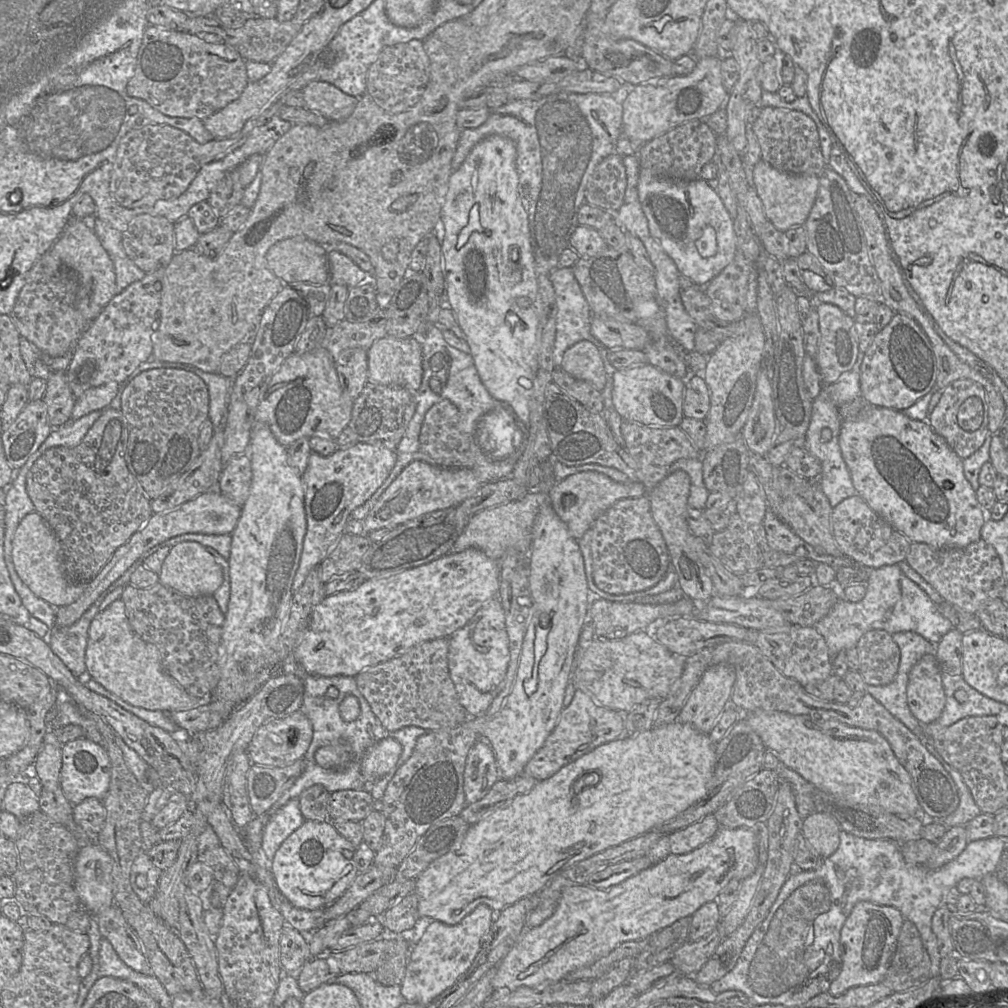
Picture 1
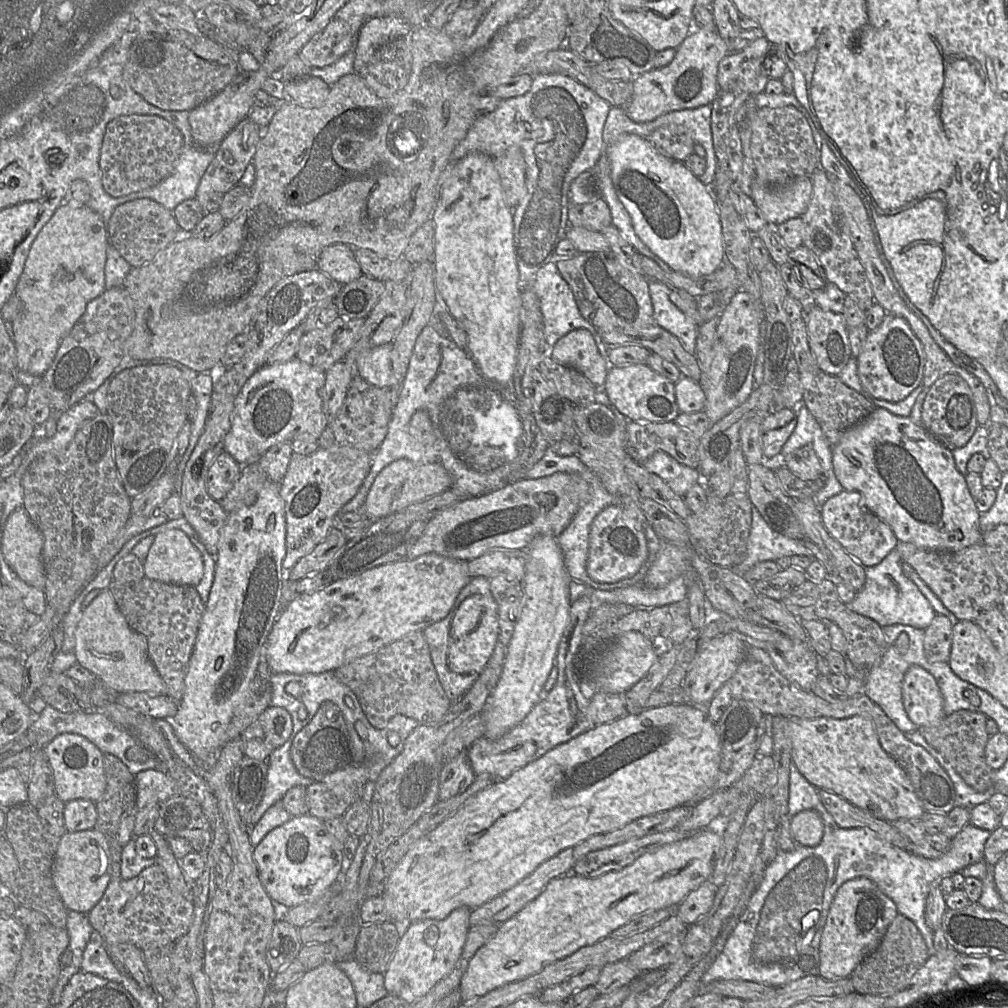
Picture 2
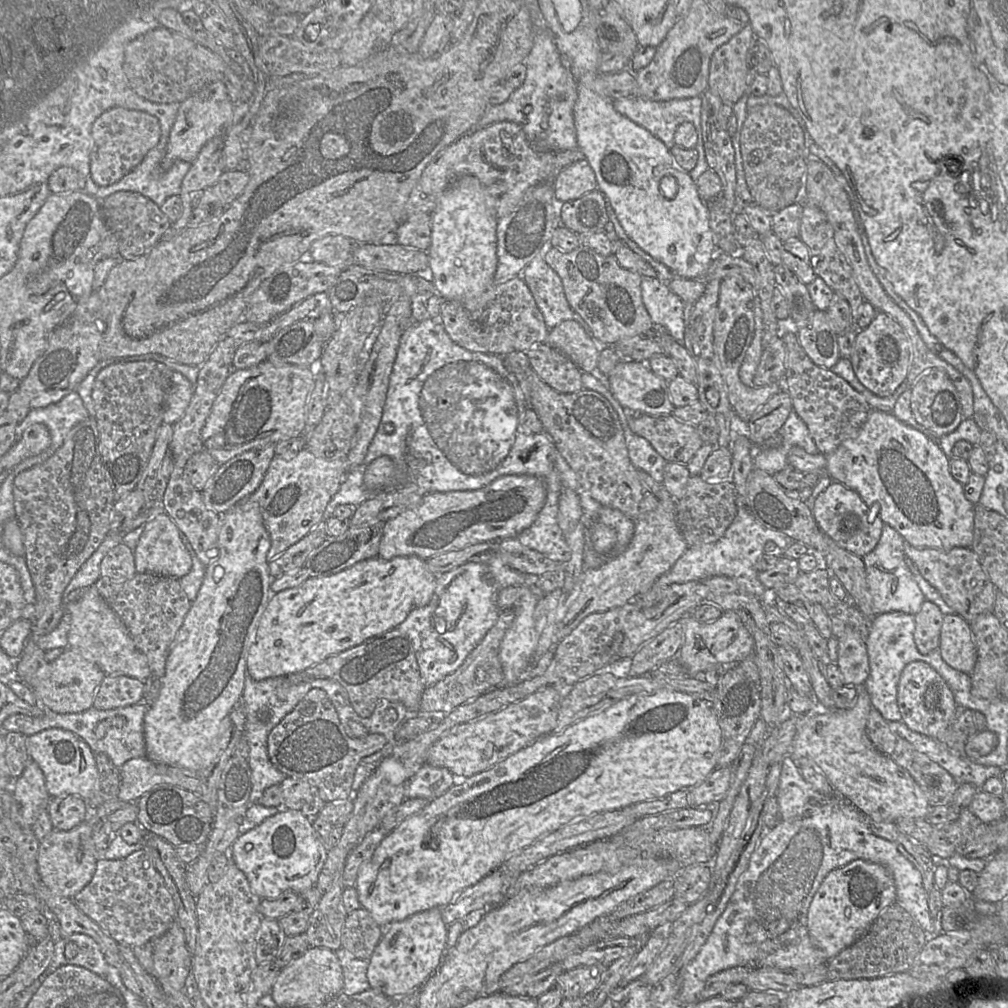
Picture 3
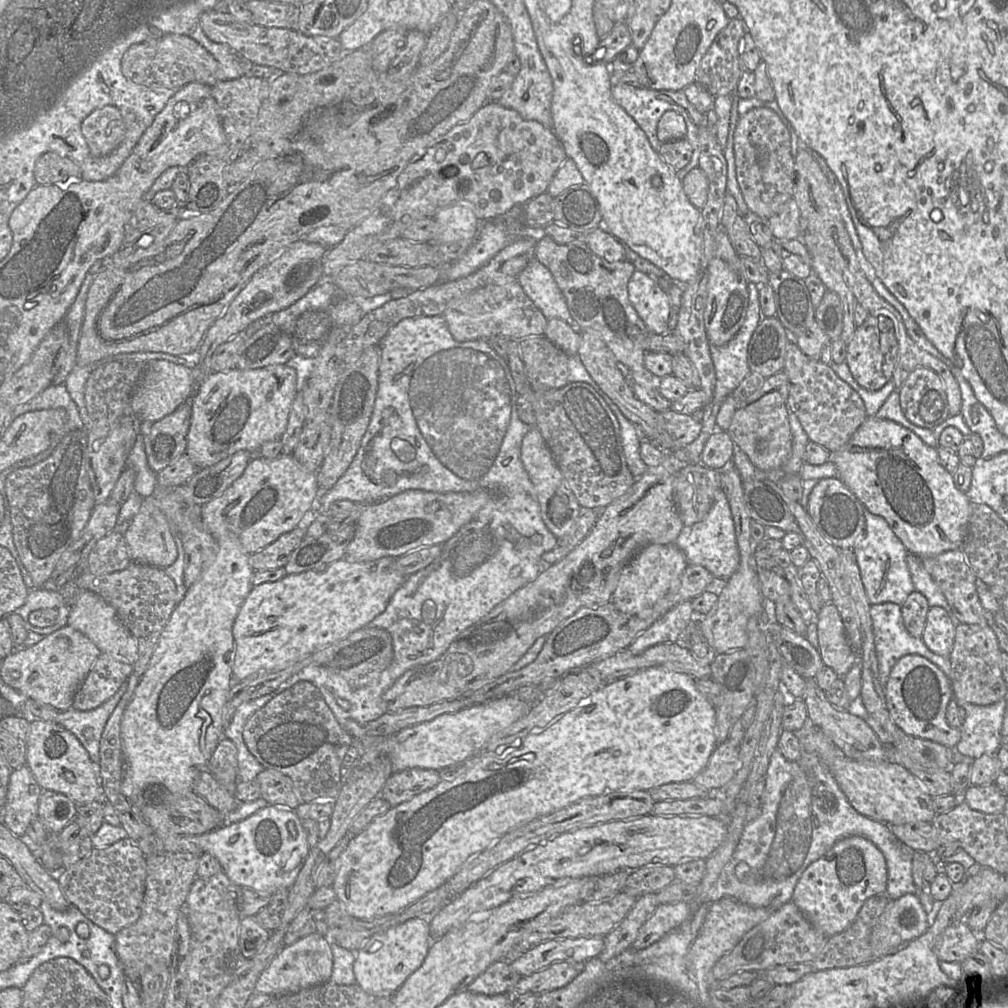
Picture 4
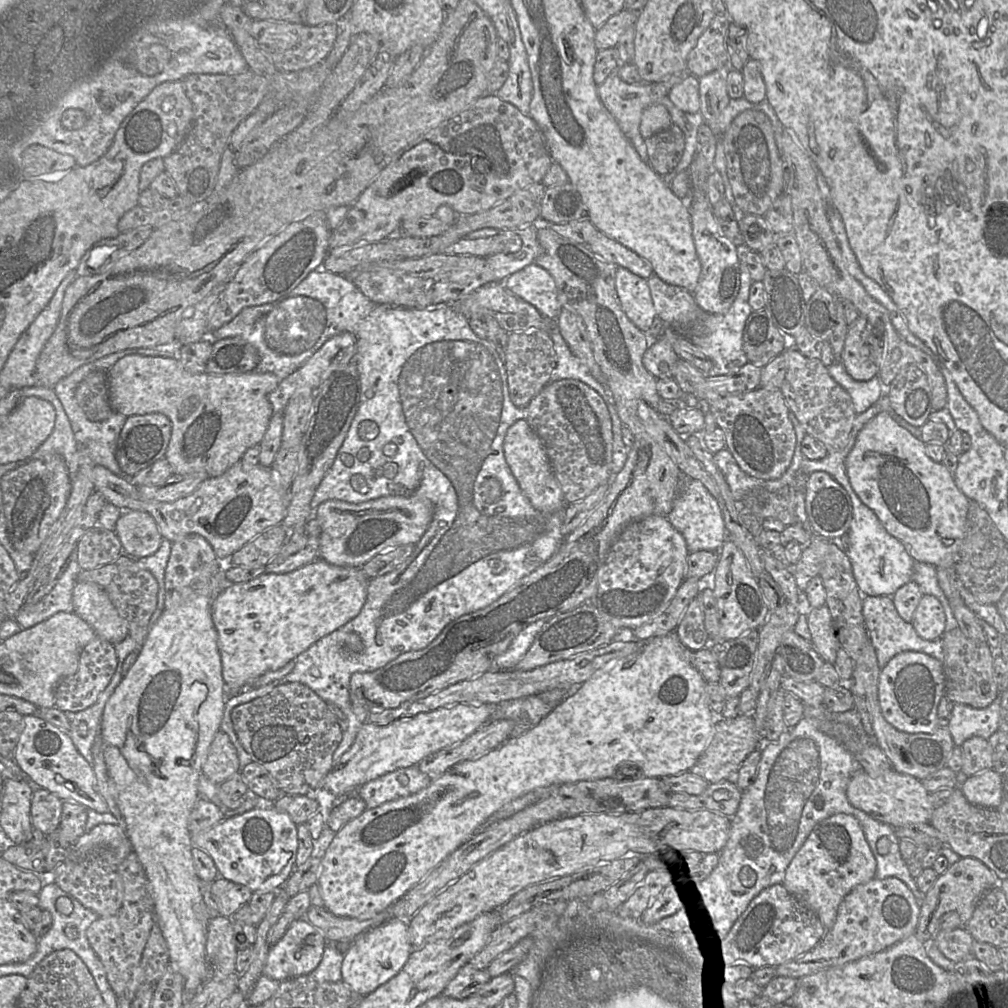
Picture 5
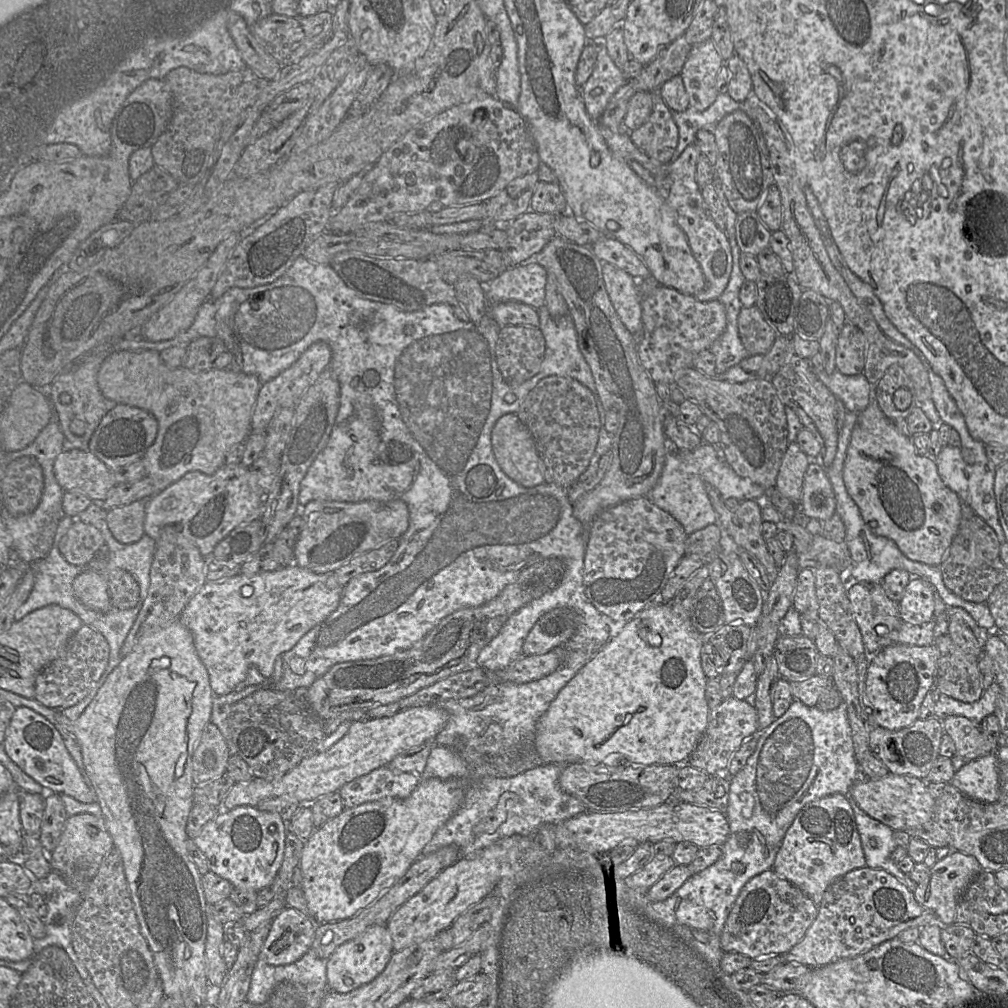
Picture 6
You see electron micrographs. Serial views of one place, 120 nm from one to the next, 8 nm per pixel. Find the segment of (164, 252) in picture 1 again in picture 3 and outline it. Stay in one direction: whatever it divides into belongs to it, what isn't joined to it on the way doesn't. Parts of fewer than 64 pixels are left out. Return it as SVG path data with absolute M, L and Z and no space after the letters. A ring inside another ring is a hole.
M118 191L101 201L106 226L118 242L119 258L124 260L142 256L157 245L172 223L151 199L138 192Z

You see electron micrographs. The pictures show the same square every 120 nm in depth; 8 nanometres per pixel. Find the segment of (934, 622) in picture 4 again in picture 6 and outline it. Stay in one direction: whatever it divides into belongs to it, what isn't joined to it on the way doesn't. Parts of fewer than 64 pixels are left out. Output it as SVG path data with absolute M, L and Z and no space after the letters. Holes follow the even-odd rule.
M912 576L899 605L899 617L907 624L921 625L935 618L936 590L926 580Z

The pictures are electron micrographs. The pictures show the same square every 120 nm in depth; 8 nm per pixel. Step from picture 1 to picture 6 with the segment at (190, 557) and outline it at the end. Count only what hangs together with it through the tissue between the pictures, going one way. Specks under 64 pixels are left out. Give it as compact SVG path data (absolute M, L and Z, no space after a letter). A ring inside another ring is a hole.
M136 500L107 511L107 525L115 540L123 544L132 544L145 535L144 521L147 501Z

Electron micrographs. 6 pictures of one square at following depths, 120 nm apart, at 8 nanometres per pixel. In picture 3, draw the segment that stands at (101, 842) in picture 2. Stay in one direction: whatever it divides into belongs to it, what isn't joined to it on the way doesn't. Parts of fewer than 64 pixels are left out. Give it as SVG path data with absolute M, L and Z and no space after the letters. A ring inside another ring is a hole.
M108 815L85 820L69 831L53 830L40 841L37 857L38 871L43 884L53 893L72 899L91 881L97 862L92 830L93 826L106 816Z

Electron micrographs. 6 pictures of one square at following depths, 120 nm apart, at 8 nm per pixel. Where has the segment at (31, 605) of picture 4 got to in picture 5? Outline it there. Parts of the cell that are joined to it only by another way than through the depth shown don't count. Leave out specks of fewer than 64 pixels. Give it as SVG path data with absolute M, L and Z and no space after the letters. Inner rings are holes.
M69 558L52 590L34 606L20 611L16 617L18 624L23 629L27 629L57 612L74 612L72 590L81 570L76 559Z

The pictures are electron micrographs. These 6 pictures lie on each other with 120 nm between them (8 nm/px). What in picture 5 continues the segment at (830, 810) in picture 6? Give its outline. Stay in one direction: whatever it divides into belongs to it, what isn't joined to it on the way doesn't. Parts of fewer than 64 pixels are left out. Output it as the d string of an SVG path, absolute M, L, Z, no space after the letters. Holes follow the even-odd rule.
M834 814L820 821L788 865L783 885L820 919L826 930L833 927L843 898L855 887L876 876L877 862L858 820Z

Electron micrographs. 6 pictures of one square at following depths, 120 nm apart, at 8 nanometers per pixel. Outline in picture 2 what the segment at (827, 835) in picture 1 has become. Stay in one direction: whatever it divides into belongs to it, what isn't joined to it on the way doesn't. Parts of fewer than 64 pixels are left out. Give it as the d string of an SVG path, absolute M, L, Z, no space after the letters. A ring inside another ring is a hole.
M800 811L790 819L790 832L797 844L817 846L823 837L823 820L816 811Z

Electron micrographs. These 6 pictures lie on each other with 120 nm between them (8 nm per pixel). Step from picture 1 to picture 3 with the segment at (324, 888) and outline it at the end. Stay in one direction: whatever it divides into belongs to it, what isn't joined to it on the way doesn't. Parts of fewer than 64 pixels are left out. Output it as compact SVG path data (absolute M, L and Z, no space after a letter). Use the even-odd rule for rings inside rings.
M278 810L261 824L240 834L229 858L245 874L252 892L261 899L276 899L286 891L300 893L318 878L328 850L312 827L312 819L293 810Z

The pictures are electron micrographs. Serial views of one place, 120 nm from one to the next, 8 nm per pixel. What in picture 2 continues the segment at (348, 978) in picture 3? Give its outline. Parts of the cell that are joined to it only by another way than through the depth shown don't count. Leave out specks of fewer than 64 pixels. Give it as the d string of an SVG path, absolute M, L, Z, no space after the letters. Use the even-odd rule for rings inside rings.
M350 958L336 964L349 978L358 1007L368 1007L388 994L383 974L367 969Z

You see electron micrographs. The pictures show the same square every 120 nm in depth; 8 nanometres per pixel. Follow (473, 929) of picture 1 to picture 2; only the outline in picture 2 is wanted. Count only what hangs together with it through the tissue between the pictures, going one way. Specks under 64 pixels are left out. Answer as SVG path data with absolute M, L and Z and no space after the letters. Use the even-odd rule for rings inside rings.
M460 907L453 910L444 919L420 919L410 923L407 931L400 936L395 953L383 973L384 985L393 996L405 1001L413 1001L426 995L440 980L449 975L459 961L468 931L470 929L470 910L472 908Z

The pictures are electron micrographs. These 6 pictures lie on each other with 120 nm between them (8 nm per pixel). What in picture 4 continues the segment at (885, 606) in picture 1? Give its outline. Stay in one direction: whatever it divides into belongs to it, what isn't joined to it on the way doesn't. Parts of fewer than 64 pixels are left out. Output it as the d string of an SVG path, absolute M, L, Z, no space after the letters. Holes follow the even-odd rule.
M864 509L865 529L855 543L852 551L855 555L867 599L871 605L885 602L901 606L915 588L908 569L908 551L881 516Z

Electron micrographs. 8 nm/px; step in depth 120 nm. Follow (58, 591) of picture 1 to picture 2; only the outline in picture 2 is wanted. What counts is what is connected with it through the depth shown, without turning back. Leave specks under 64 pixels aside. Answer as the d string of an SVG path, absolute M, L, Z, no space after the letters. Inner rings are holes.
M23 507L7 519L1 540L5 560L27 584L43 591L45 573L42 562L43 536Z

